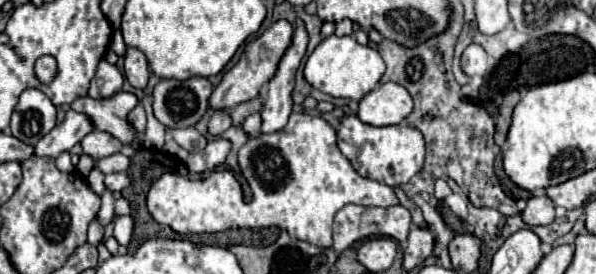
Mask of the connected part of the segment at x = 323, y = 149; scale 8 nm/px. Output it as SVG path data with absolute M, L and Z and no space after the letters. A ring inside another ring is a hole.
M290 114L288 124L272 134L260 134L250 138L238 150L238 164L248 180L250 188L254 190L252 202L244 202L242 188L230 170L213 171L208 177L190 179L180 174L162 174L148 192L146 206L152 218L158 224L170 226L178 234L214 234L224 232L230 228L268 228L278 226L290 238L310 242L320 248L332 246L332 220L336 210L344 208L346 204L362 204L362 206L396 206L398 198L394 190L386 184L362 178L352 164L344 158L344 154L336 146L336 130L320 116Z

